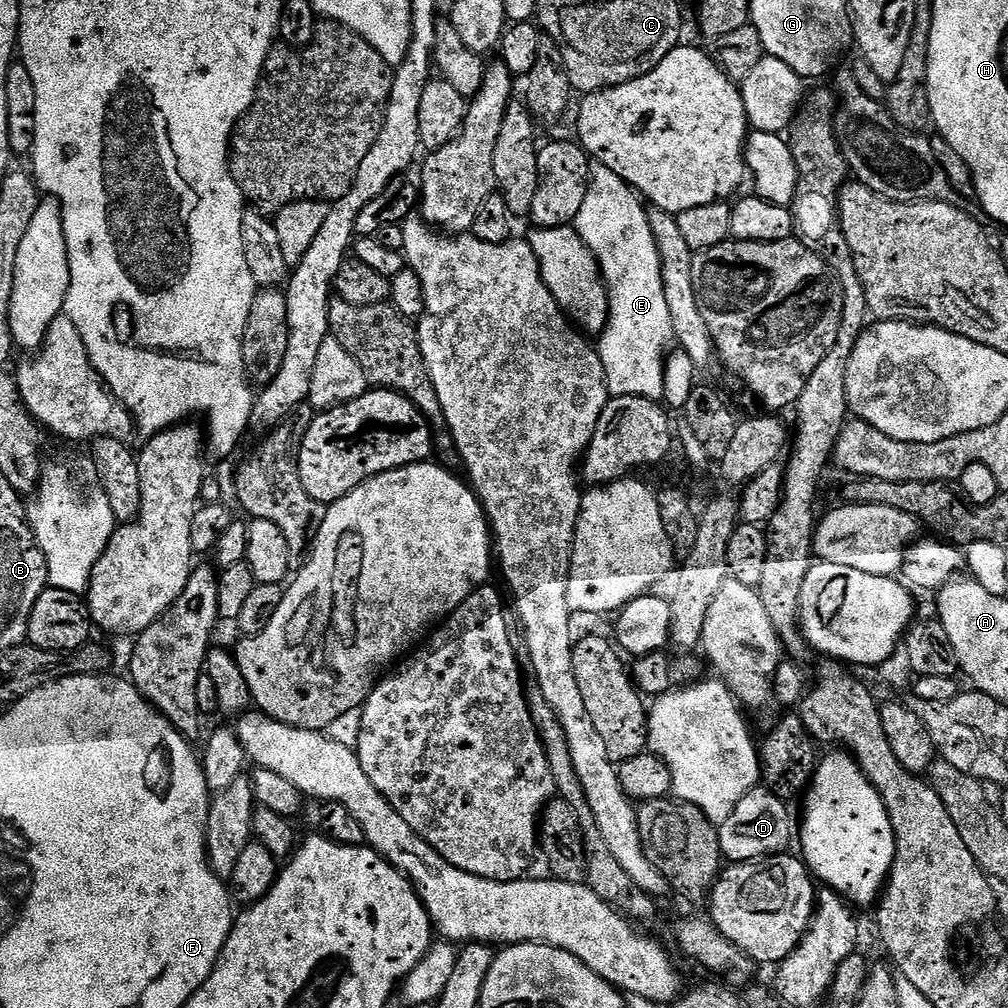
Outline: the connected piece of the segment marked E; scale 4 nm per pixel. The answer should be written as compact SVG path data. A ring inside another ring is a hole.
M596 164L586 202L582 202L582 210L578 210L574 227L596 255L600 275L608 286L612 310L608 314L608 327L599 333L598 351L609 393L663 401L665 361L677 338L662 284L660 250L645 201L635 188L618 178L614 170Z

